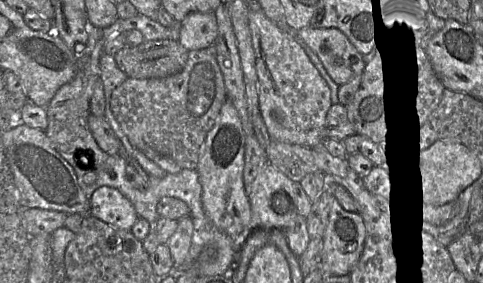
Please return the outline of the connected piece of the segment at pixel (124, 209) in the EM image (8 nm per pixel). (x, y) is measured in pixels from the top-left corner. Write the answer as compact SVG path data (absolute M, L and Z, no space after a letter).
M110 186L97 188L90 198L90 215L118 229L130 231L139 216L133 204Z

